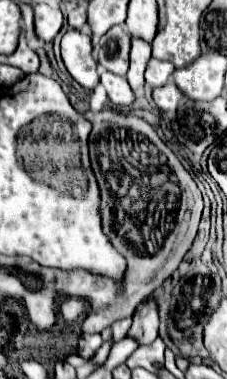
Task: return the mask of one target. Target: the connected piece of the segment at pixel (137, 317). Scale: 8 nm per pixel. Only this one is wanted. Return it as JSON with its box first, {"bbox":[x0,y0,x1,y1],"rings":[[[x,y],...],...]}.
{"bbox":[127,301,159,345],"rings":[[[143,301],[133,315],[133,325],[127,337],[135,339],[139,345],[149,345],[155,341],[159,329],[159,315],[155,301]]]}

